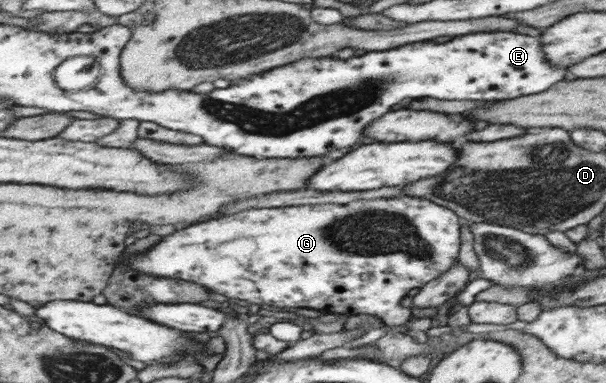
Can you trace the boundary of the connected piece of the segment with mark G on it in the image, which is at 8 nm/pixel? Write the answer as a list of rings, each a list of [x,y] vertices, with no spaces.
[[[398,196],[398,198],[374,198],[374,200],[354,200],[352,204],[316,204],[316,206],[290,206],[290,208],[254,208],[240,212],[236,216],[224,216],[210,222],[202,222],[200,226],[190,226],[186,230],[178,230],[170,236],[166,236],[160,244],[156,244],[154,250],[148,250],[142,256],[132,256],[126,264],[132,266],[138,272],[152,274],[152,276],[170,276],[170,278],[182,278],[188,282],[202,284],[218,294],[224,294],[228,298],[240,298],[254,304],[274,304],[282,308],[312,308],[328,314],[372,314],[378,316],[381,322],[387,326],[398,326],[410,319],[410,310],[398,306],[398,302],[406,296],[408,290],[420,288],[423,284],[444,274],[456,263],[458,255],[458,218],[454,212],[442,206],[436,206],[432,201],[410,198],[410,196]]]

